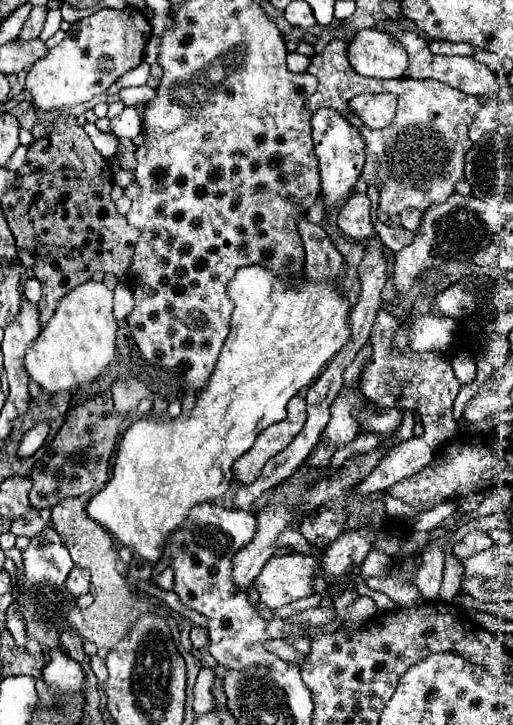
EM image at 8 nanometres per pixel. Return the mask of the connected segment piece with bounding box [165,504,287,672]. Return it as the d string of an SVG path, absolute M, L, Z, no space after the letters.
M197 504L185 524L169 536L165 556L175 570L173 592L181 604L203 614L209 622L209 652L213 658L231 668L245 670L249 666L269 666L285 672L287 662L265 648L267 620L261 618L259 606L249 602L249 594L241 592L231 578L231 558L247 546L257 532L257 518L245 510L227 510L215 504Z

